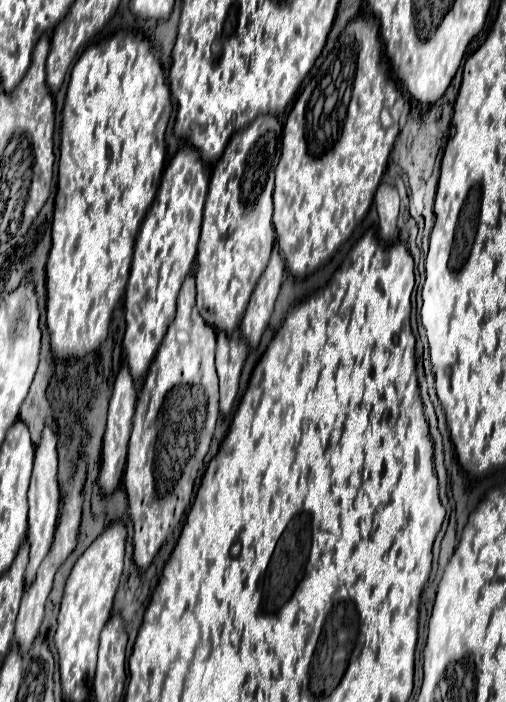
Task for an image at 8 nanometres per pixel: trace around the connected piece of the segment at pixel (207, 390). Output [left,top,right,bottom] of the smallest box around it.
[124,272,220,572]

